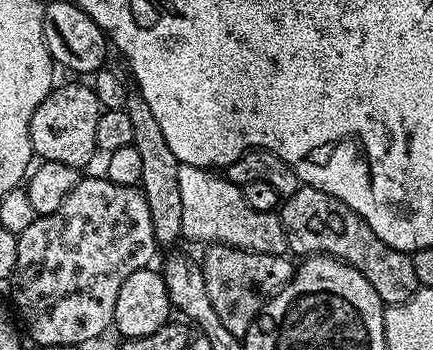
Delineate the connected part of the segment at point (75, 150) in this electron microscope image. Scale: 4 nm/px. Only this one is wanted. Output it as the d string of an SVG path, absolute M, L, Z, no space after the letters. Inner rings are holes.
M84 81L76 82L80 83L53 86L52 92L34 109L34 117L30 117L28 136L32 142L33 152L41 160L49 159L62 165L84 169L84 166L98 155L94 132L102 108L91 86Z

